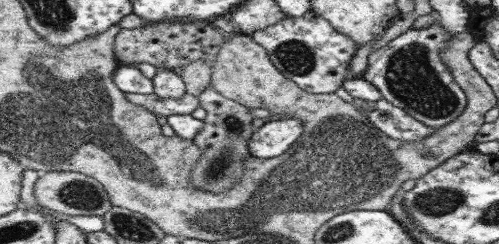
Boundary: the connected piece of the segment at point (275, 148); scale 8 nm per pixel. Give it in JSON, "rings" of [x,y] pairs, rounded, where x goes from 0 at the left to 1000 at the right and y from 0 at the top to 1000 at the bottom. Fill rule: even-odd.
{"rings":[[[593,484],[541,492],[503,553],[501,627],[515,648],[551,648],[589,590],[607,529],[605,500]]]}

